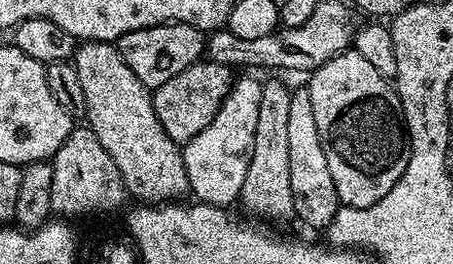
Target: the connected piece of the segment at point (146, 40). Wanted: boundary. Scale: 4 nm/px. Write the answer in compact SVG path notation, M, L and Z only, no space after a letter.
M162 23L156 27L125 33L118 39L117 46L125 65L137 73L139 80L148 89L154 89L204 58L205 35L199 28L188 23Z

